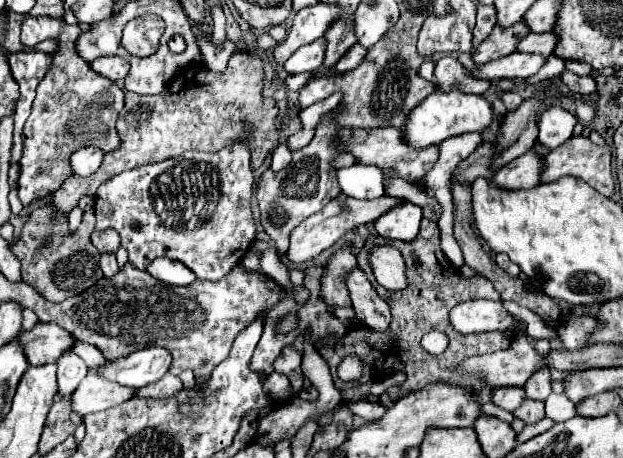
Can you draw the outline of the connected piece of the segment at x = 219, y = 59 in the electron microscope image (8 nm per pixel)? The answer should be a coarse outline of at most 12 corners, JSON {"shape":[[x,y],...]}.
{"shape":[[197,32],[195,42],[203,64],[215,72],[225,70],[233,56],[233,42],[221,46],[209,32]]}

